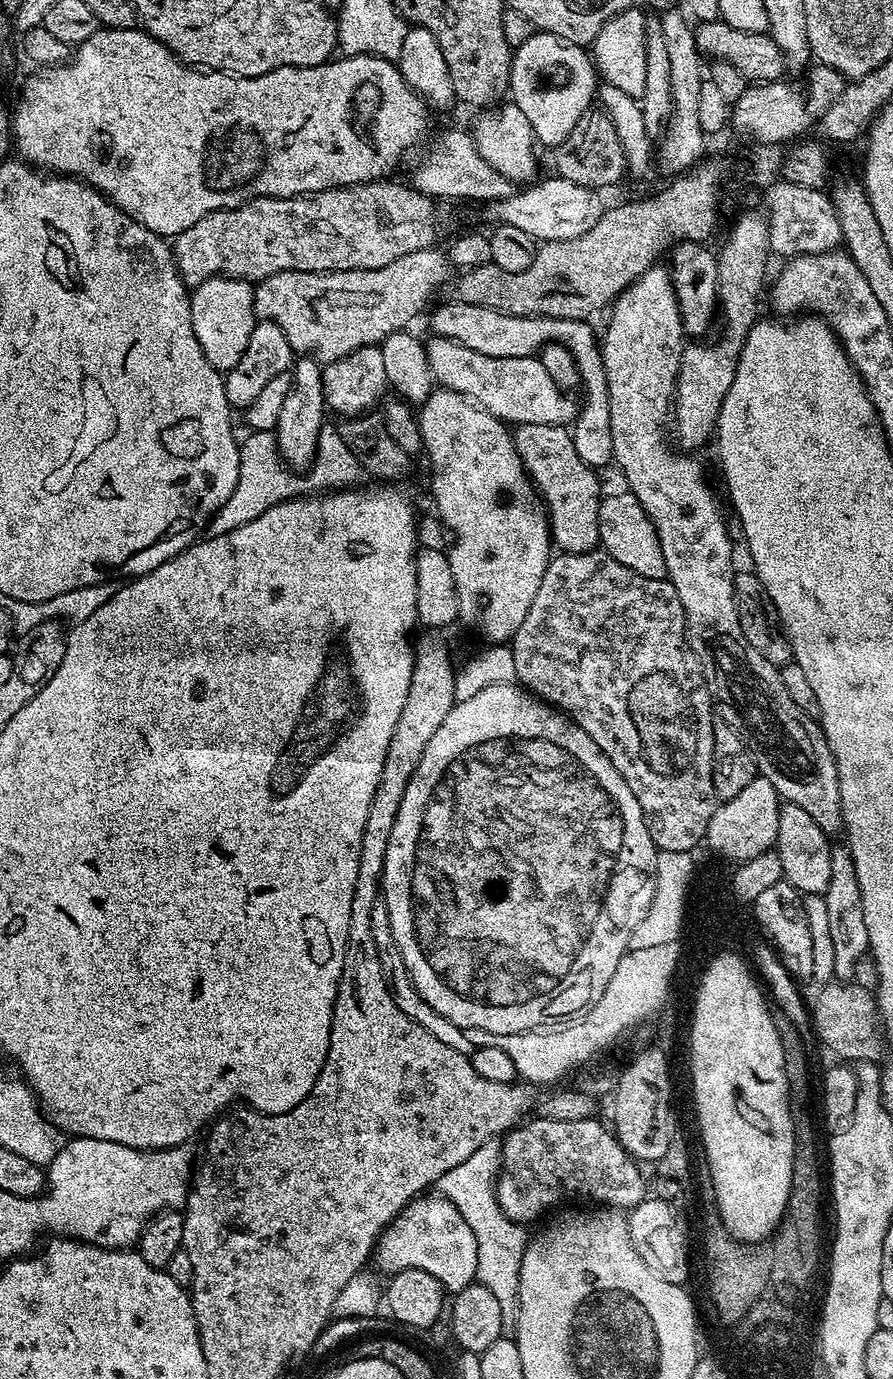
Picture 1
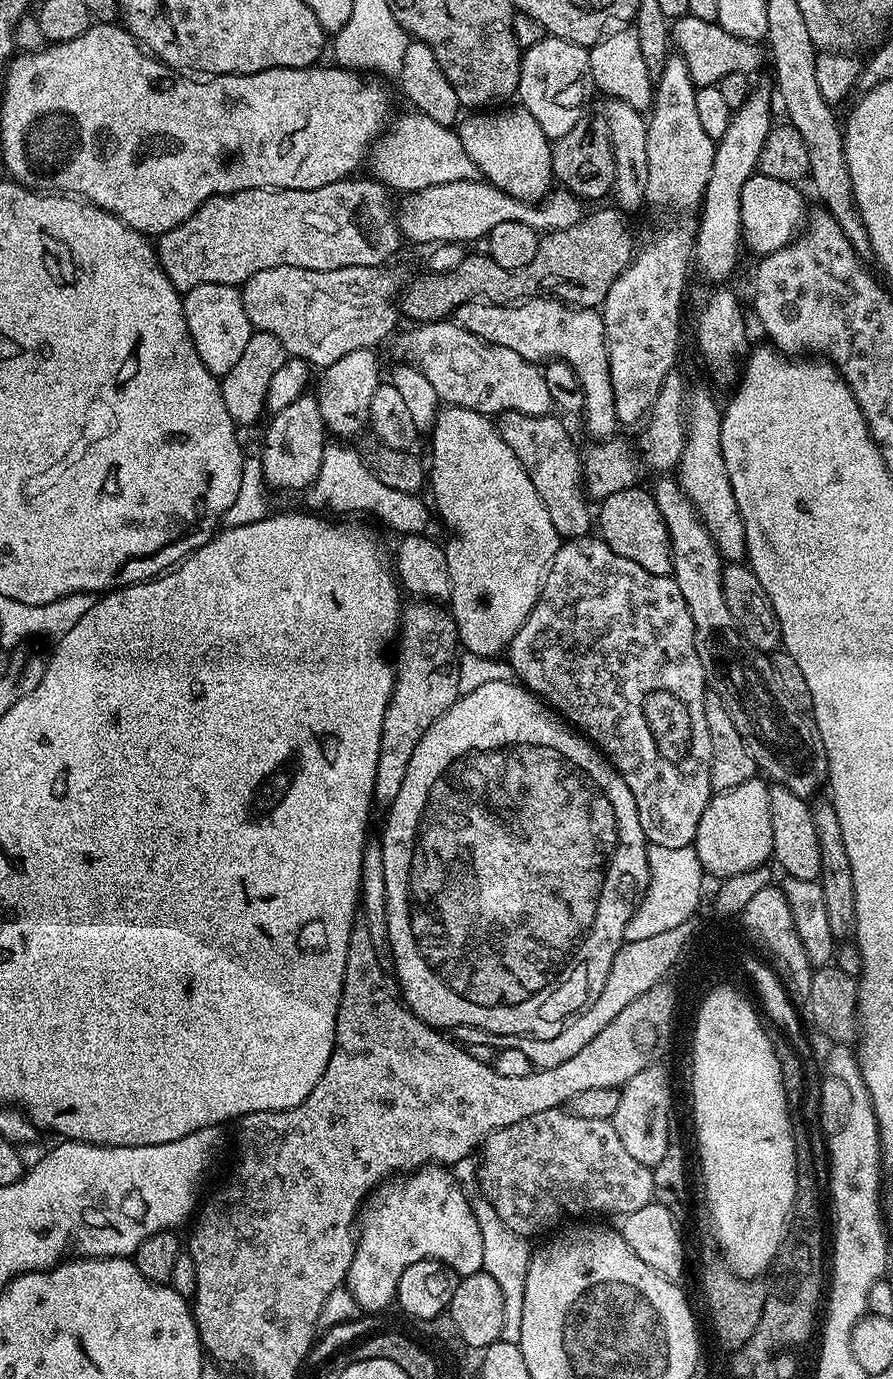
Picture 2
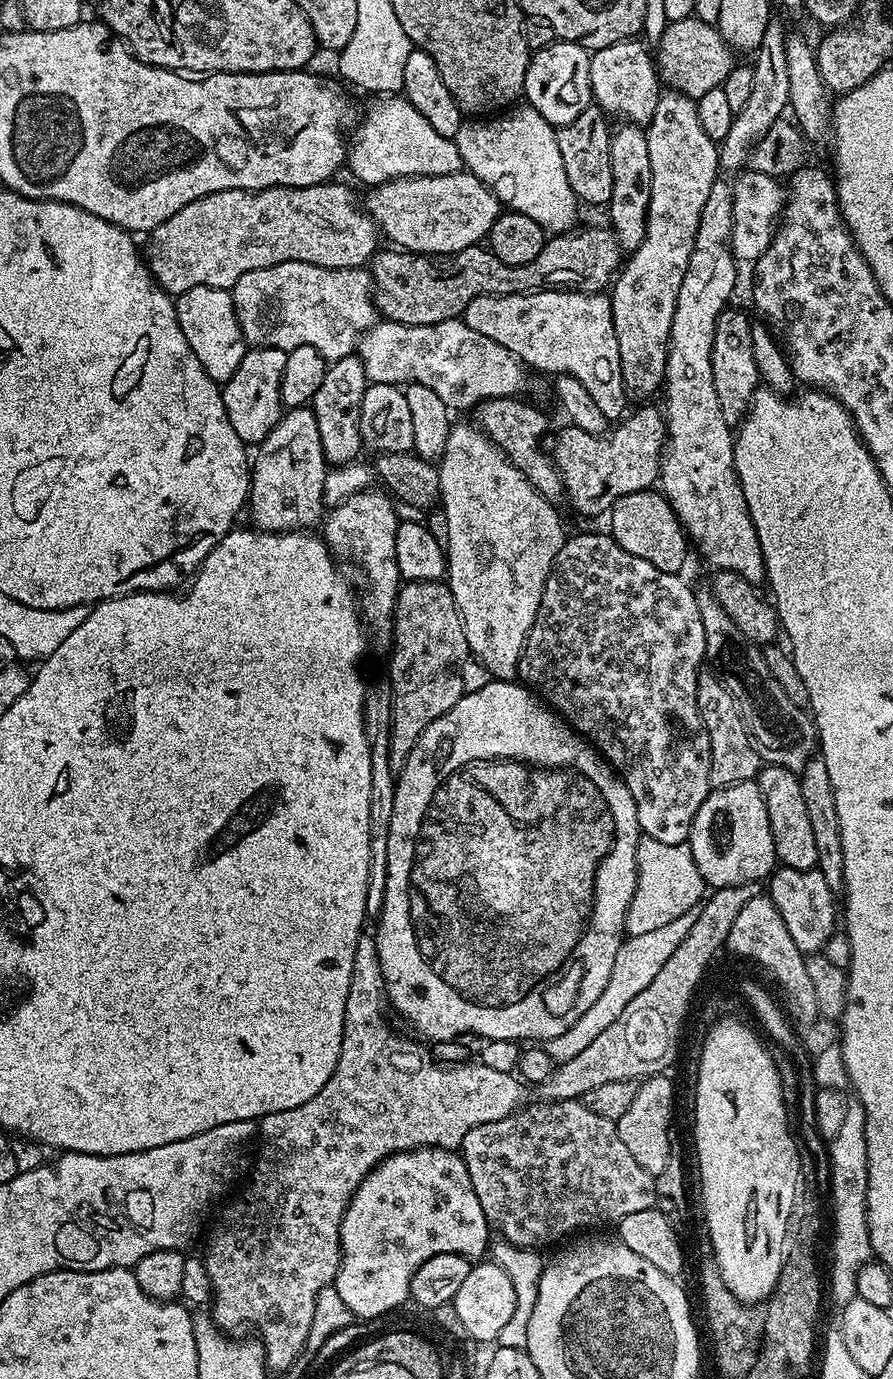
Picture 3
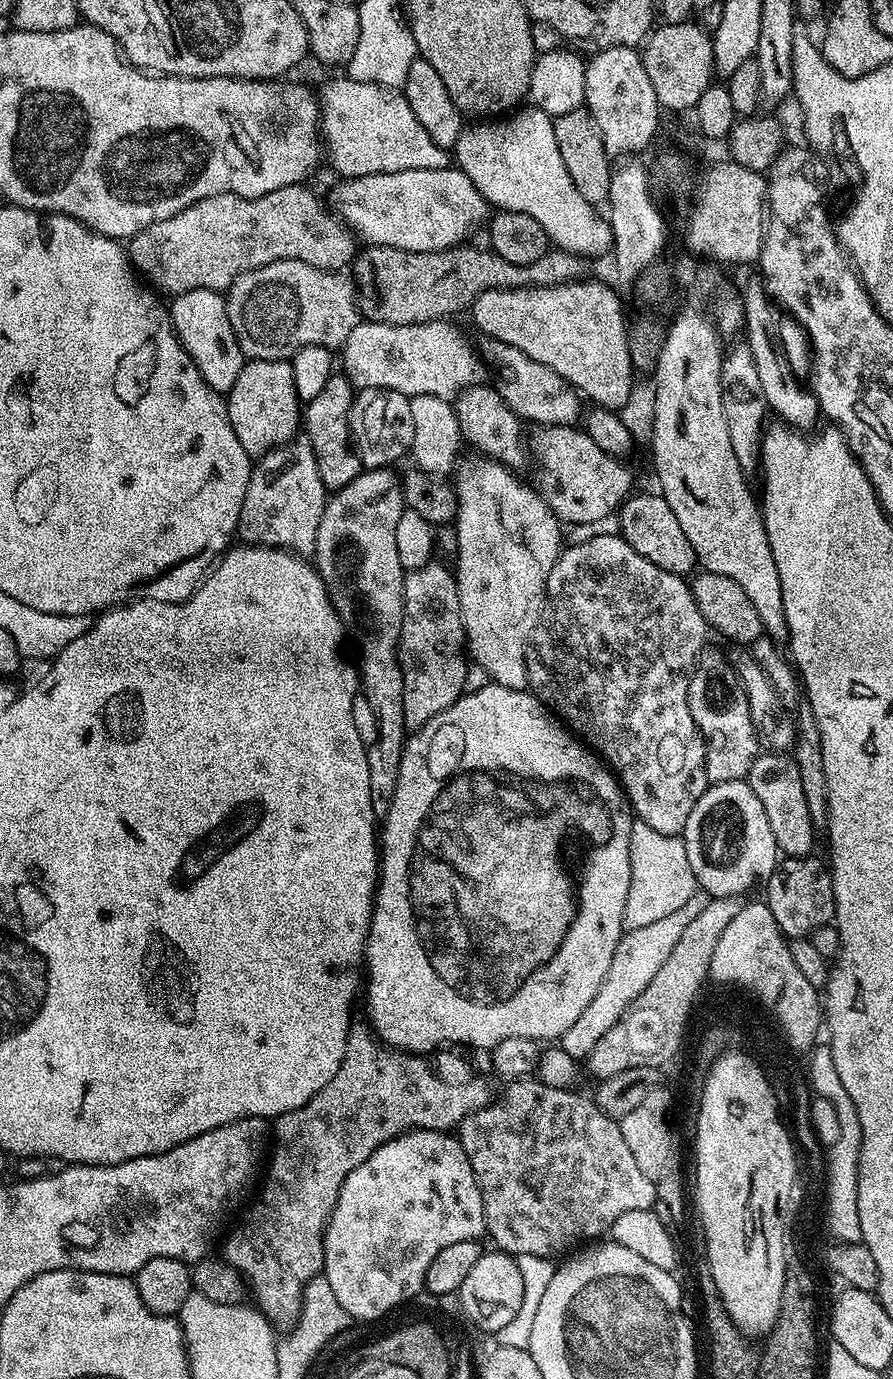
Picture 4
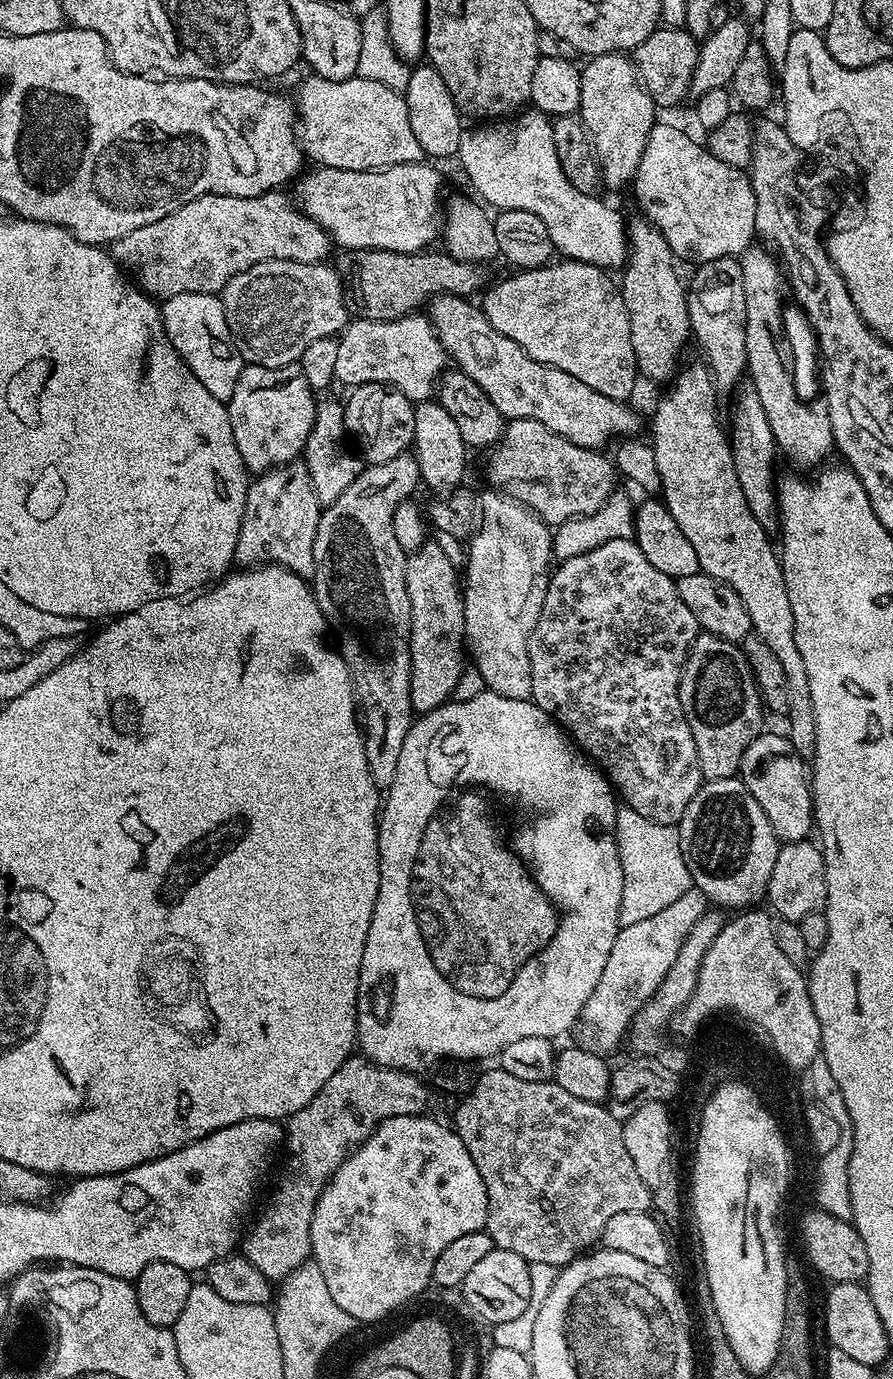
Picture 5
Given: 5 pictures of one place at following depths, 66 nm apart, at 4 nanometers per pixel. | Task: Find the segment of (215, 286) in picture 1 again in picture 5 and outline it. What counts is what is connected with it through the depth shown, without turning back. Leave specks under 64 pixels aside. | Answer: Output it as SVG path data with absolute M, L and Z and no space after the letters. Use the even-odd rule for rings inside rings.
M174 294L163 301L160 317L164 320L164 329L174 346L174 350L190 366L194 378L214 394L214 398L227 401L238 386L238 378L245 368L238 346L230 334L222 302L216 294Z

